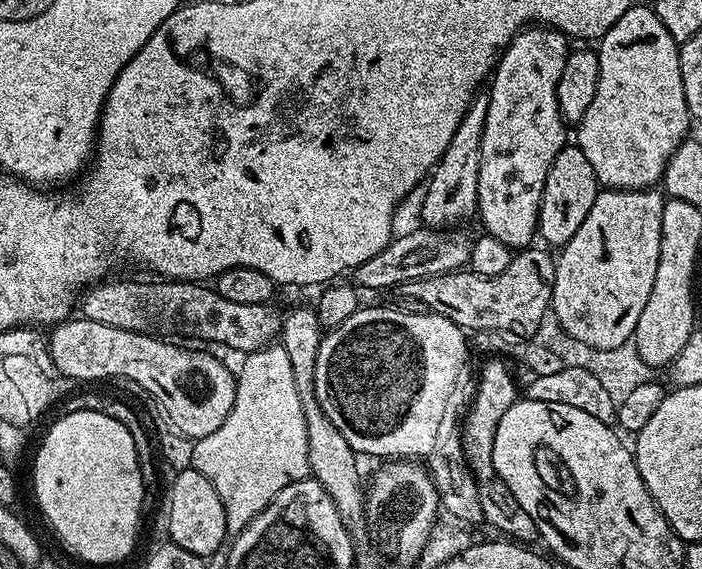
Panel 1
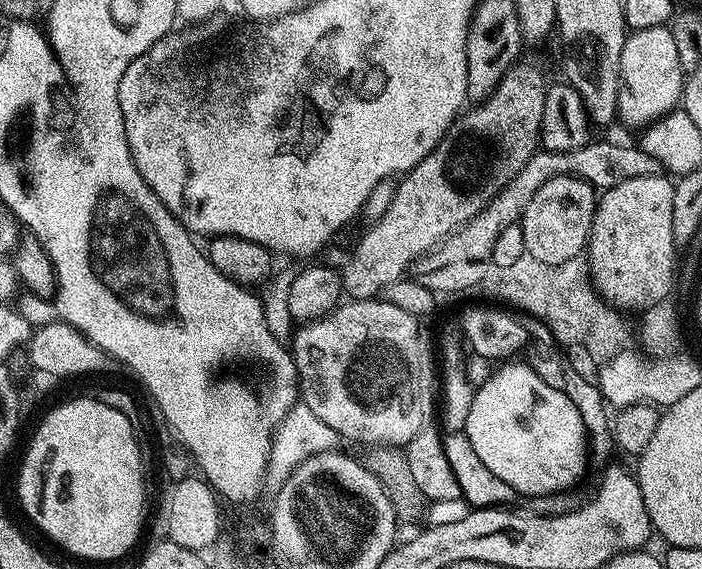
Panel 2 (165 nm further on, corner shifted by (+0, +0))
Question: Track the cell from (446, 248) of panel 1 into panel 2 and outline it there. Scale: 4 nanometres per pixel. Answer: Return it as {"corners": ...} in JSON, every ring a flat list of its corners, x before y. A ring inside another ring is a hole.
{"corners":[[596,140,582,145,578,150,562,150,561,152,545,152,537,150,518,170,515,180,506,185,503,190,485,206,483,212,458,231,452,233,443,244,432,249,427,256,421,256,418,261,419,282,435,294,441,292,464,292,475,284,483,285,487,278,487,270,492,265,494,241,506,226,517,223,523,216,526,206,530,206,530,198,538,194,538,189,552,176,573,176,582,178,587,184,597,190,613,188,618,182,627,182,630,178,646,178,659,176,662,169,658,158,650,158,646,150,635,143,611,144,608,140]]}

